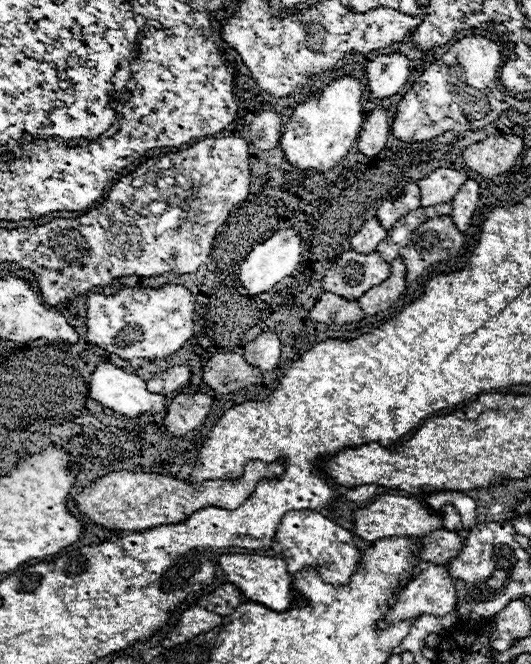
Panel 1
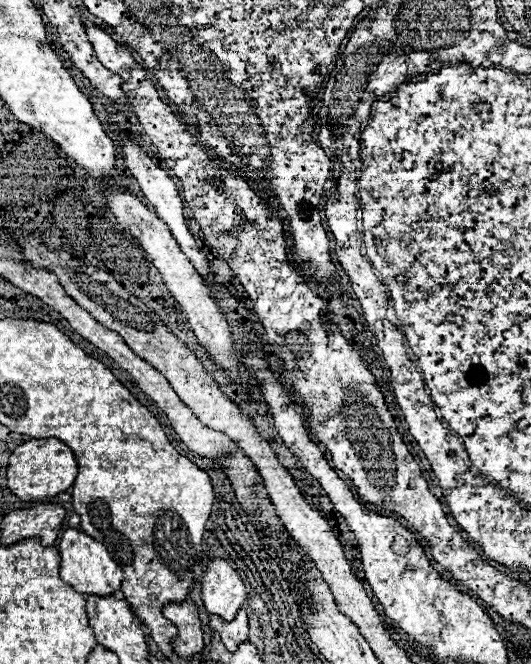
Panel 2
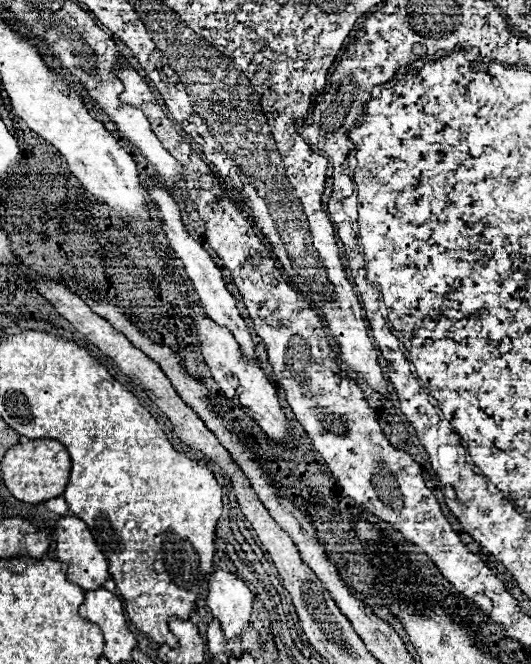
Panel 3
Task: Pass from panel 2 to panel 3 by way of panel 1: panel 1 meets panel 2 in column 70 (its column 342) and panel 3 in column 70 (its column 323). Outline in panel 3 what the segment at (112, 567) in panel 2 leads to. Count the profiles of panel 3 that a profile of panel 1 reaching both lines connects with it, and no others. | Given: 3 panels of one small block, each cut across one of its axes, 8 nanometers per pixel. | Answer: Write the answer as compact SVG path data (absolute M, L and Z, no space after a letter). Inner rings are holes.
M62 516L50 526L50 530L52 530L52 538L56 540L56 558L60 562L68 564L68 578L74 584L78 584L82 590L102 588L106 578L110 578L108 562L106 562L106 556L96 546L96 542L94 542L90 530L86 528L86 524L76 516Z

